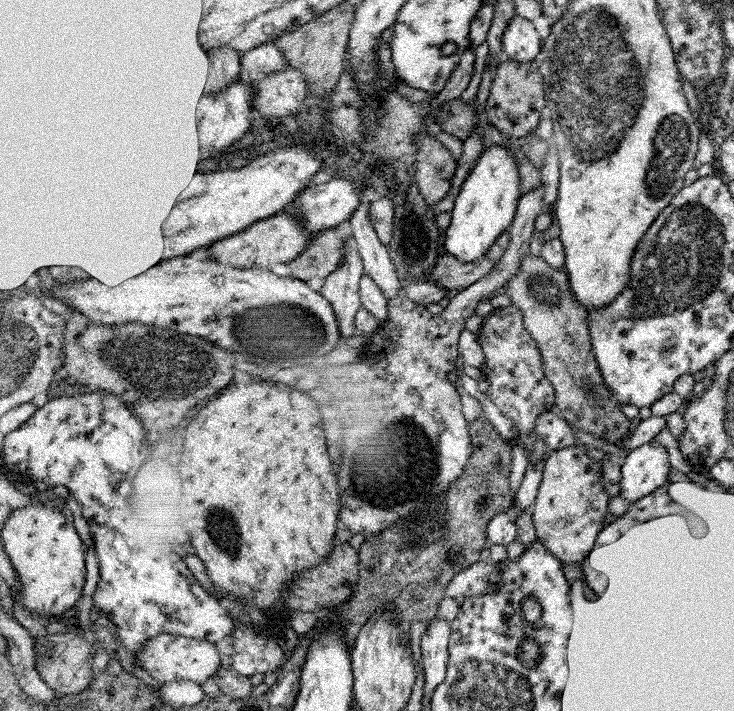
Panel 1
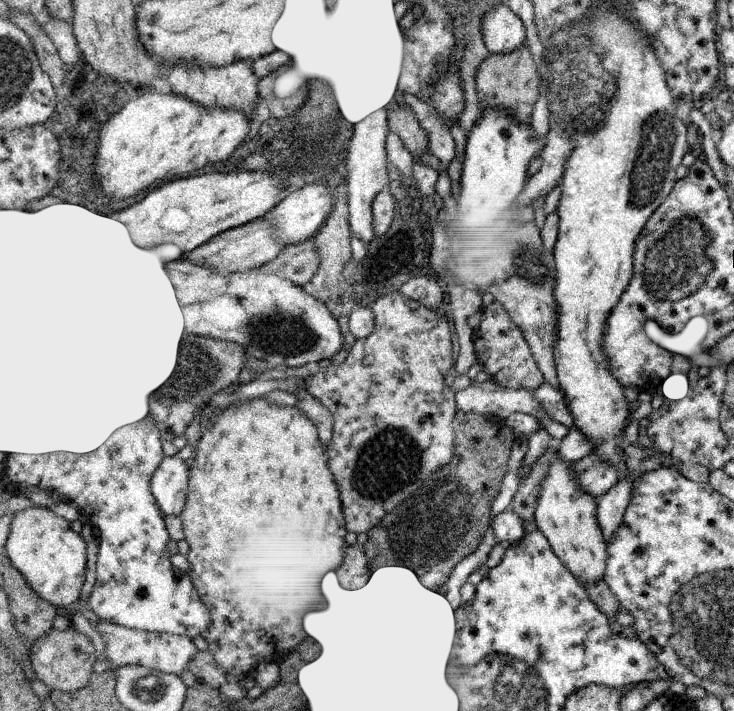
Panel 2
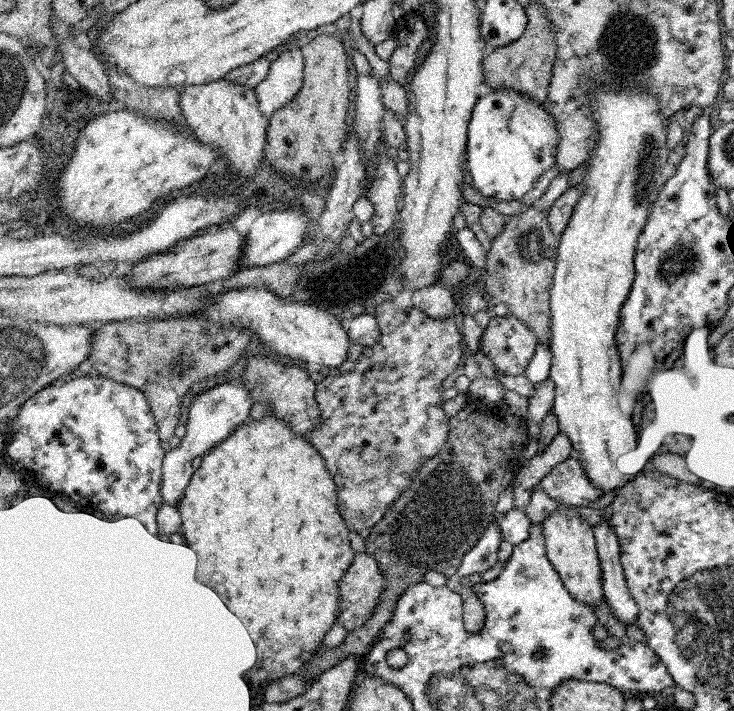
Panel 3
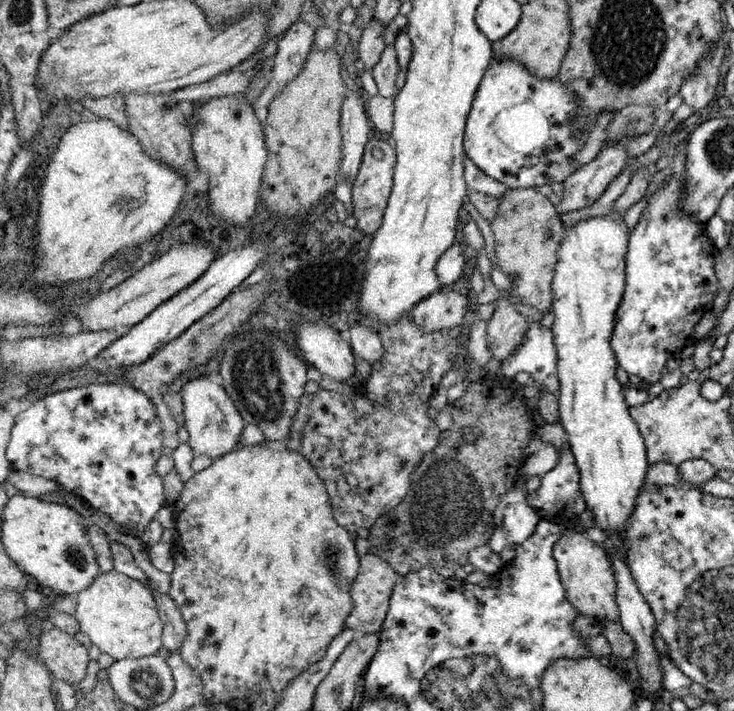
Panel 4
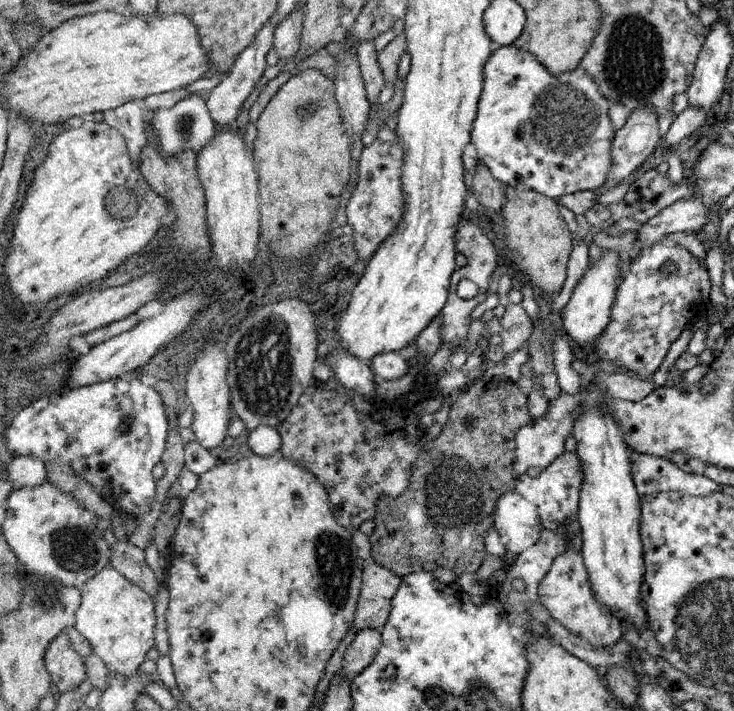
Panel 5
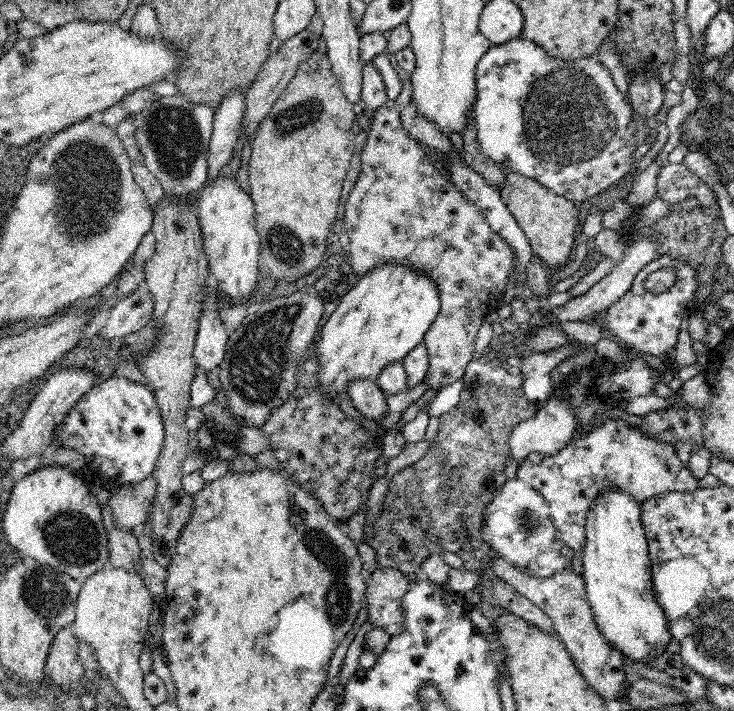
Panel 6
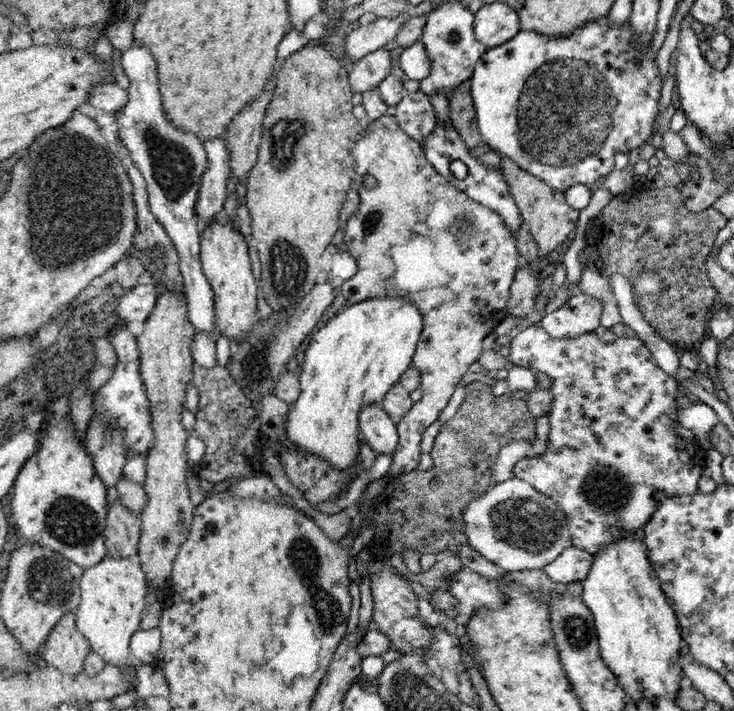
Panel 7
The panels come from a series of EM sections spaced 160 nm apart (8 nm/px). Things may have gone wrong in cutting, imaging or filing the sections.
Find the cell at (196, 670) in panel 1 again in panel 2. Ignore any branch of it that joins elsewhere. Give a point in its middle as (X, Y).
(168, 654)

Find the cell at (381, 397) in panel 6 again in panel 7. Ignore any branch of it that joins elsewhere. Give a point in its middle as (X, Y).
(377, 429)

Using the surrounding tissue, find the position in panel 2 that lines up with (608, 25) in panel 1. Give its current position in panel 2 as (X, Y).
(596, 20)

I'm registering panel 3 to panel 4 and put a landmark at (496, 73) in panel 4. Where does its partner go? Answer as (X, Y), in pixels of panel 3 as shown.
(502, 77)

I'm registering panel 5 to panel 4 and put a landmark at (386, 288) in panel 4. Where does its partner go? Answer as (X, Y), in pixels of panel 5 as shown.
(393, 295)

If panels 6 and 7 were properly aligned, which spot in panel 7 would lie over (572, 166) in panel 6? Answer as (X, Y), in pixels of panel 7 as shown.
(567, 164)

